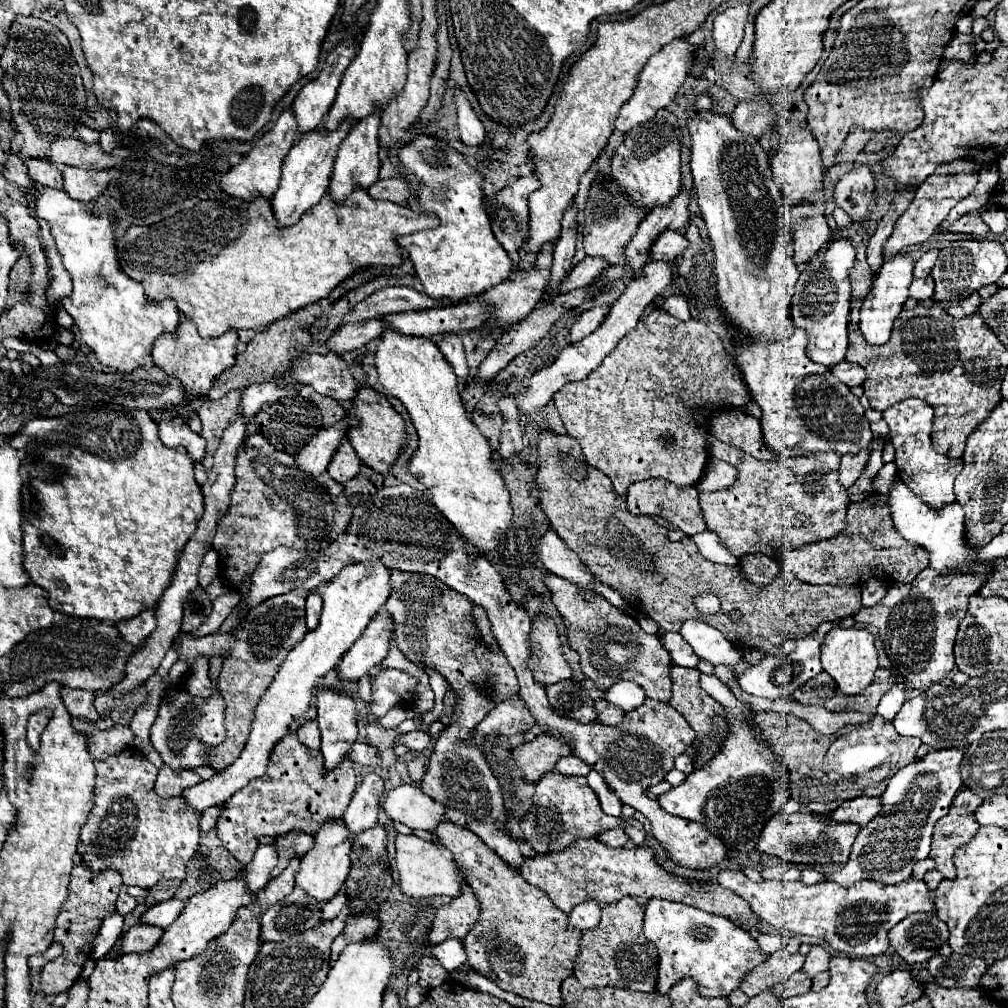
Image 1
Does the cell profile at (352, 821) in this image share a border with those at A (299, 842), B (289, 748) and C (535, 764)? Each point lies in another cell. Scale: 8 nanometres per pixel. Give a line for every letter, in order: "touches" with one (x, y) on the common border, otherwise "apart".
A: apart
B: touches (349, 802)
C: apart

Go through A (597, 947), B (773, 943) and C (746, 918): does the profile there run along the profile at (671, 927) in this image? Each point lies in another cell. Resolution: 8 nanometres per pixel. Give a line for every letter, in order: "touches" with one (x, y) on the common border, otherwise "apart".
A: touches (653, 944)
B: touches (760, 948)
C: touches (702, 910)

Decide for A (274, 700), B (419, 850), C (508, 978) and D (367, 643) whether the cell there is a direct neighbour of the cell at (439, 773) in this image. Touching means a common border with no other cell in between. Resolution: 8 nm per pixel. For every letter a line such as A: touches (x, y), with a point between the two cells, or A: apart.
A: touches (390, 592)
B: apart
C: touches (484, 843)
D: touches (391, 622)

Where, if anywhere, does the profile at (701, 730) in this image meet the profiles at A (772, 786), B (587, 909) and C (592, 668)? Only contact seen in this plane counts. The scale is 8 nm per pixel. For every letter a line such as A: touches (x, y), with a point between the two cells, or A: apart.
A: touches (712, 696)
B: apart
C: touches (670, 683)

